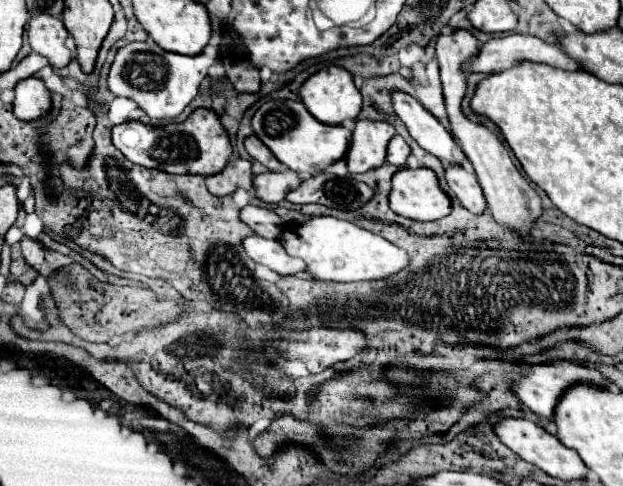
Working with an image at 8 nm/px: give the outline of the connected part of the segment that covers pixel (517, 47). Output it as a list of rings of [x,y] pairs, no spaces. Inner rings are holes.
[[[507,35],[507,37],[495,37],[491,41],[487,41],[481,51],[479,57],[471,59],[469,63],[465,63],[465,73],[499,73],[505,69],[511,69],[513,65],[519,65],[521,61],[533,61],[533,63],[545,63],[545,65],[553,65],[557,69],[565,69],[565,71],[579,71],[583,69],[573,57],[569,57],[561,47],[545,43],[543,39],[535,37],[535,35]]]

